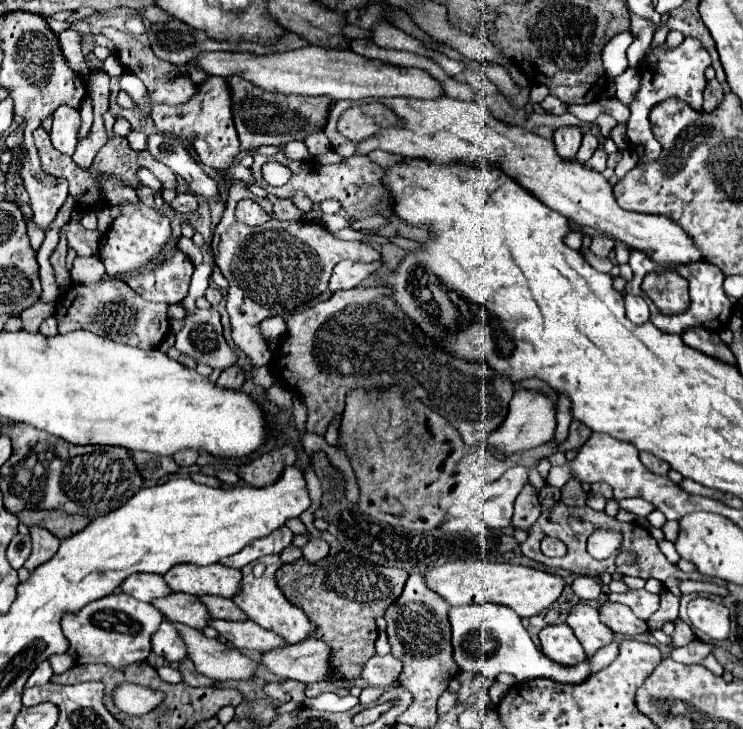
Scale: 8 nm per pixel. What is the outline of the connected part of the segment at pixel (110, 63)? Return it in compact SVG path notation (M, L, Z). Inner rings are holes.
M112 54L104 61L103 70L109 76L121 76L124 73L125 68L119 62L117 57Z

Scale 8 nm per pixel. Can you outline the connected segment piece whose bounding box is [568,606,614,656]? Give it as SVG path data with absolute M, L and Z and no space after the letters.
M576 606L568 616L568 626L574 630L588 656L594 656L596 650L610 644L614 636L614 632L600 622L598 612L590 606Z

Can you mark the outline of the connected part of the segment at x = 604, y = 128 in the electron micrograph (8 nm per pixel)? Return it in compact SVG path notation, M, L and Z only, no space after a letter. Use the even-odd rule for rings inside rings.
M602 112L600 116L598 116L598 120L596 120L596 124L600 126L600 132L602 132L602 136L604 138L610 138L610 130L618 124L610 114L606 114L606 112Z

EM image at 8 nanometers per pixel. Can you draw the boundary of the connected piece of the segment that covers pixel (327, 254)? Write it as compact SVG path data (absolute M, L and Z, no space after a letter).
M246 182L232 184L228 190L226 210L220 224L214 228L212 252L216 266L228 280L228 314L232 322L232 338L238 350L242 350L254 366L264 366L270 362L272 352L268 350L268 342L262 336L260 322L272 316L282 316L286 312L296 310L300 304L306 304L318 298L328 290L328 280L332 276L334 266L340 260L354 262L374 262L380 258L366 242L358 240L342 240L328 232L318 222L290 222L272 218L262 226L246 226L240 224L234 216L236 204L242 198L250 198L258 202L266 212L272 214L272 204L268 198L254 196Z

